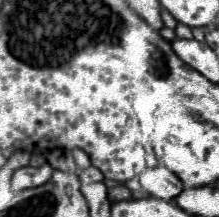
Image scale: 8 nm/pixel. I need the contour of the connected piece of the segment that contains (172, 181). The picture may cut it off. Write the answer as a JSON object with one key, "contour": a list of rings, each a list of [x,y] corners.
{"contour":[[[160,165],[146,167],[140,173],[140,185],[146,193],[160,197],[160,199],[166,199],[166,201],[172,201],[172,197],[176,197],[184,189],[182,181],[178,181],[178,177],[170,169],[160,167]]]}

